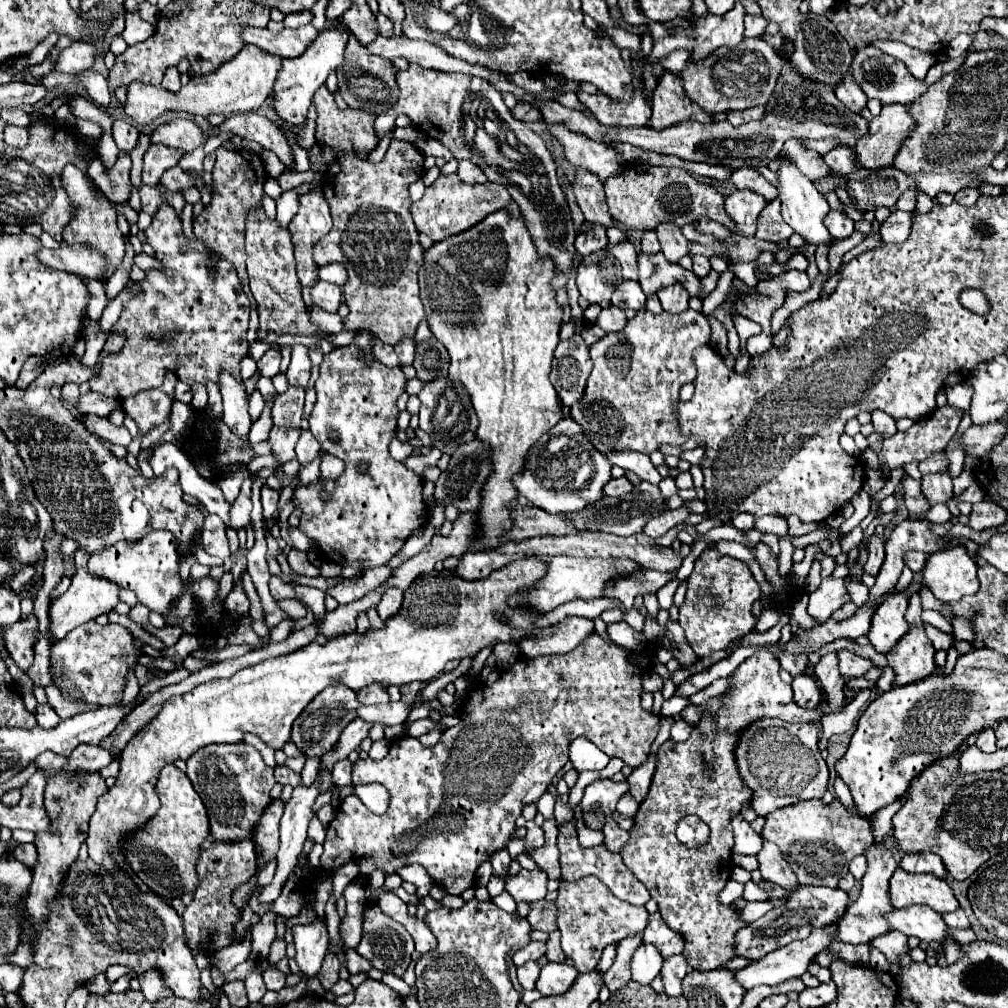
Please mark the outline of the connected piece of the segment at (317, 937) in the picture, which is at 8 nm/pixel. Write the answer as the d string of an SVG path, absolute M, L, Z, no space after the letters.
M315 920L309 926L295 926L295 962L303 978L313 978L319 974L323 956L327 952L327 928L323 922Z

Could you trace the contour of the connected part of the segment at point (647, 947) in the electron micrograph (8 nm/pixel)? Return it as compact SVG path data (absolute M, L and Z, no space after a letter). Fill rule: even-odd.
M641 944L631 958L633 980L639 984L651 984L651 980L659 974L661 966L663 966L663 958L659 950L655 950L655 946L651 944Z

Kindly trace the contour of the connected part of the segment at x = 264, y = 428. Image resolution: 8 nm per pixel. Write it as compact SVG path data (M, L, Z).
M267 402L263 414L259 416L259 420L253 422L253 426L251 426L251 430L249 430L249 440L251 440L251 444L255 444L255 442L259 442L259 440L265 440L265 438L269 436L269 430L271 430L271 426L273 426L273 422L271 422L271 406L273 406L273 404Z

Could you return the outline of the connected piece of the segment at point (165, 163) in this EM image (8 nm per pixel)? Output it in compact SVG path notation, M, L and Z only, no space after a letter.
M151 144L143 156L143 174L141 184L155 186L165 170L173 168L183 154L179 150L165 148L161 144Z

